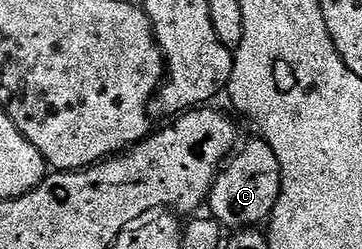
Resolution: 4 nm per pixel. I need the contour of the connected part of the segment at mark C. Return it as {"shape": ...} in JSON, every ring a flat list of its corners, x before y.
{"shape":[[262,139,238,146,223,163,215,177,209,198,209,213,224,230,254,229,270,222,271,212,281,195,281,163,273,155,273,147]]}

